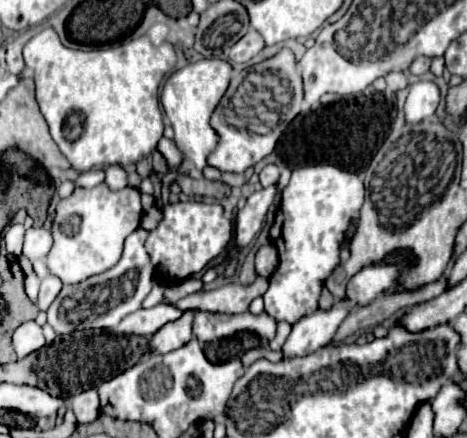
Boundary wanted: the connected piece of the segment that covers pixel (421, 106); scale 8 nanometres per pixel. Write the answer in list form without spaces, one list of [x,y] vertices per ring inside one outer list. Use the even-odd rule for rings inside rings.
[[[417,81],[411,85],[409,97],[405,101],[407,123],[419,123],[431,119],[435,109],[441,105],[441,91],[435,81]]]

